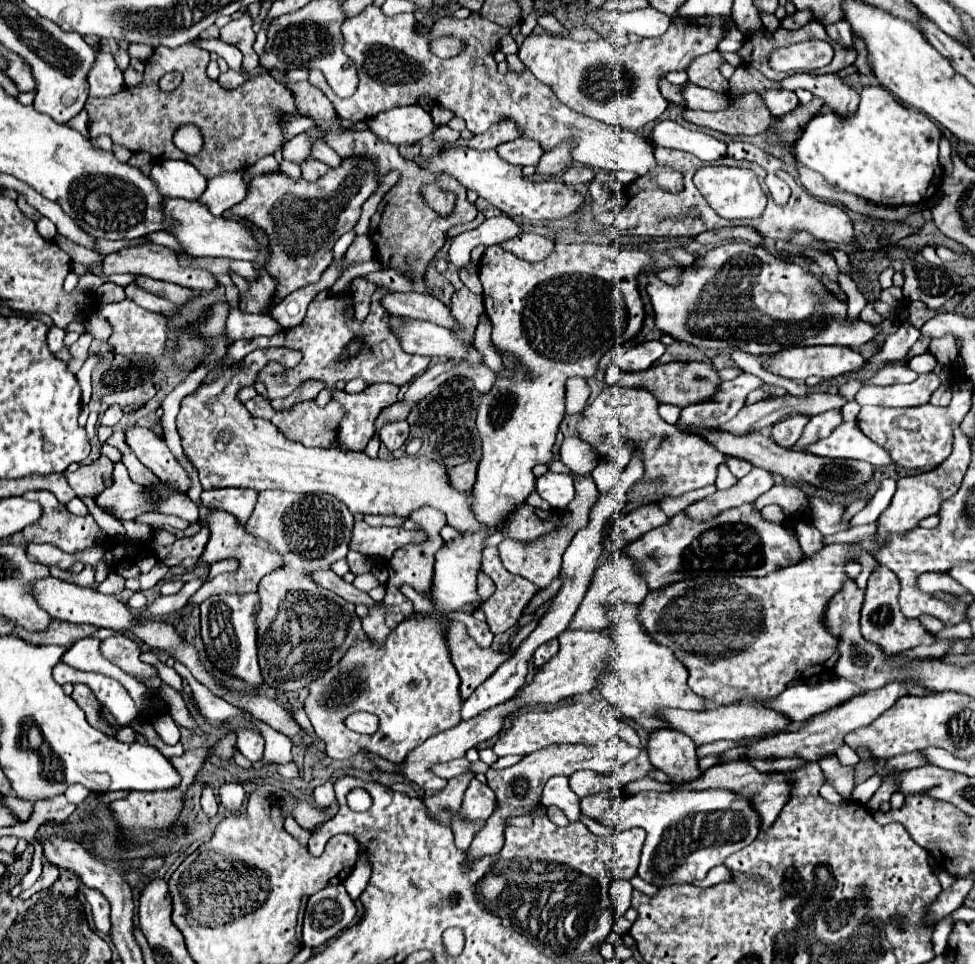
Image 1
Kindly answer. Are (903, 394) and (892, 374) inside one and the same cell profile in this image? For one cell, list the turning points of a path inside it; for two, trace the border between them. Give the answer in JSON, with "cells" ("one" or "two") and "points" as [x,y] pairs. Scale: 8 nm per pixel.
{"cells":"two","points":[[863,386],[890,386],[895,384],[906,384],[917,380],[919,375]]}

